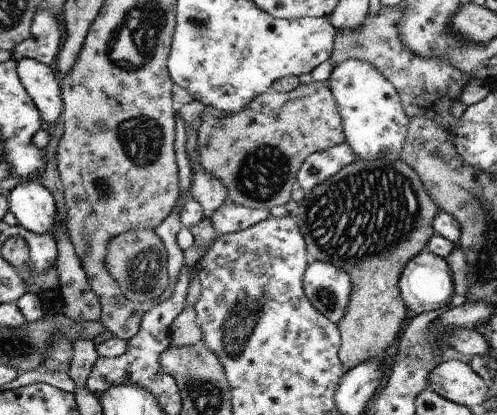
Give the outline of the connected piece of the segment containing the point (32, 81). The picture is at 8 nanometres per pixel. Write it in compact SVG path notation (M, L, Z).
M24 57L17 63L19 78L28 95L35 100L44 121L52 126L62 115L63 93L56 70L30 57Z

